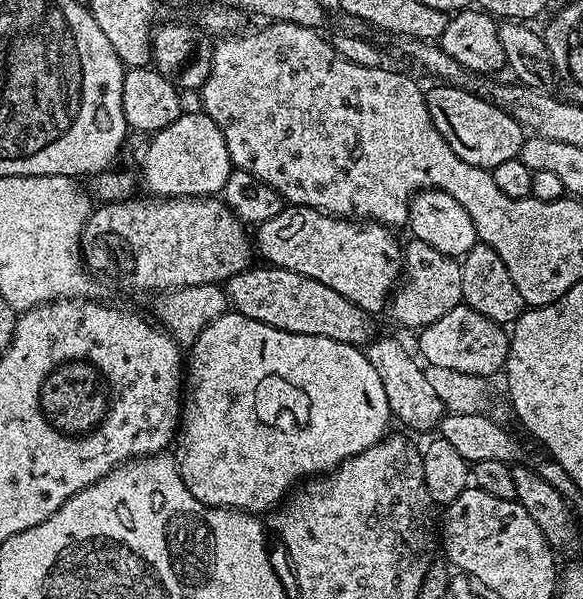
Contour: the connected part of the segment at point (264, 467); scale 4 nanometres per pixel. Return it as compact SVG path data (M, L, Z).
M225 312L215 318L209 326L202 328L202 332L187 347L186 369L182 374L180 420L174 435L174 457L176 467L180 469L182 484L186 484L194 500L204 506L244 510L248 514L260 516L263 515L263 510L268 510L271 506L279 507L301 480L323 476L335 470L346 459L358 456L366 452L366 448L378 444L389 433L388 425L393 425L393 422L392 409L386 400L386 388L382 388L382 380L378 380L378 372L374 372L374 364L370 364L367 353L361 347L342 344L326 336L306 336L270 328L270 324L250 320L235 312Z

